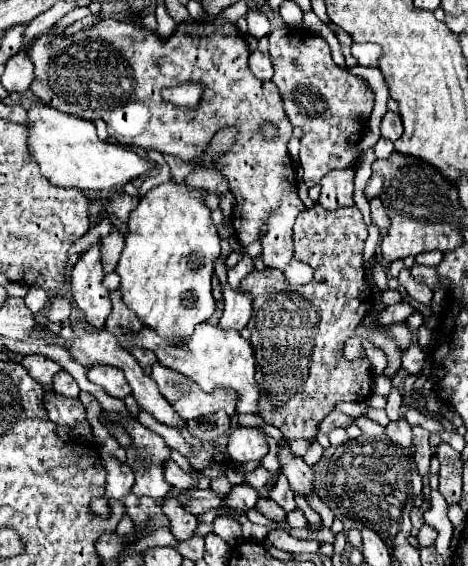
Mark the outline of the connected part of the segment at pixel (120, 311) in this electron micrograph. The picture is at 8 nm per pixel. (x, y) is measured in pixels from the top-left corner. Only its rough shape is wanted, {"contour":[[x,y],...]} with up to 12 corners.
{"contour":[[121,289],[111,291],[109,329],[141,329],[143,323],[123,303]]}

